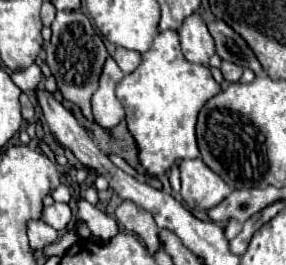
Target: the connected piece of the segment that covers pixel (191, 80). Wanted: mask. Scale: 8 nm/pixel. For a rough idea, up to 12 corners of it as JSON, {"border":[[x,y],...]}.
{"border":[[174,30],[116,84],[146,174],[200,156],[200,108],[220,84]]}

